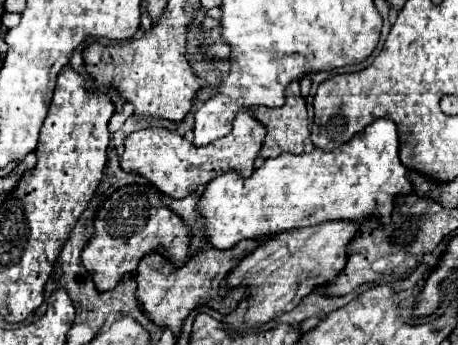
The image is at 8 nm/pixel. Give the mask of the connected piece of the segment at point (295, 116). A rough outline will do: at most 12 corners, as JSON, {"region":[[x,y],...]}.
{"region":[[299,82],[279,108],[255,106],[263,158],[303,152],[309,120]]}

